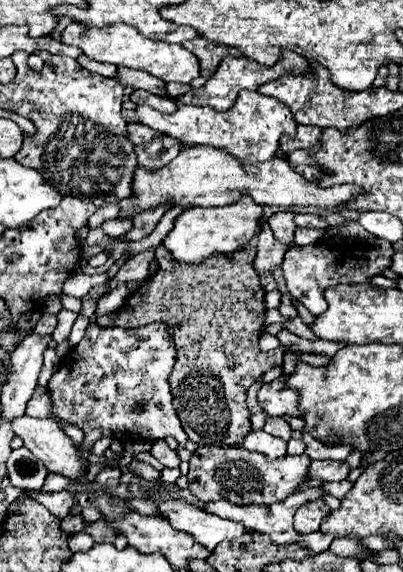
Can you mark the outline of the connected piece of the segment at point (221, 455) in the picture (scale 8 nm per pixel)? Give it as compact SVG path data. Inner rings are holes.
M197 447L189 459L189 491L203 503L229 501L235 505L271 505L283 501L309 479L311 459L307 455L267 459L243 447Z

